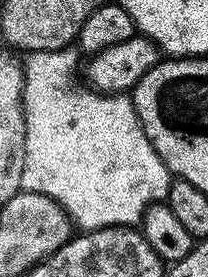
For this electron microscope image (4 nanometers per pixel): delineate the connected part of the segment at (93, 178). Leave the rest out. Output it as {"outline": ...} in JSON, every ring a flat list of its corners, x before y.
{"outline":[[73,49,38,51,23,63,21,104,25,106,25,156,21,190,51,197,81,229,140,224,146,208,168,196,169,170,159,153,155,153,128,94,77,87,73,80,76,54]]}

